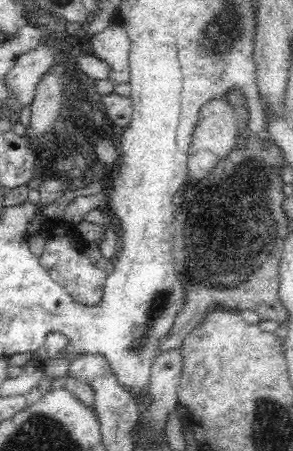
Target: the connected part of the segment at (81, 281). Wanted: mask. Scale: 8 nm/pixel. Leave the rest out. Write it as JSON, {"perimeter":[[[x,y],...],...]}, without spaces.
{"perimeter":[[[49,233],[45,235],[44,250],[38,257],[42,267],[49,273],[65,291],[66,296],[71,297],[77,303],[86,306],[97,305],[102,300],[104,283],[109,269],[99,269],[80,245],[78,234],[73,233],[68,239],[57,239],[59,235]]]}

